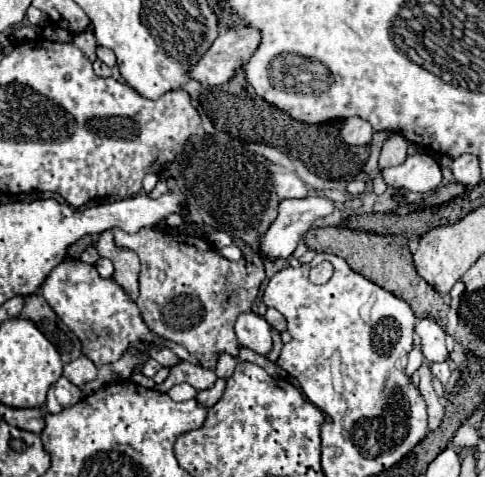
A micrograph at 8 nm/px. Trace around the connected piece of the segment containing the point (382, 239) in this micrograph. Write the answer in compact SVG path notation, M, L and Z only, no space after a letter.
M327 226L327 228L319 228L319 230L309 230L305 234L305 242L309 248L313 248L317 252L331 252L331 254L347 260L347 264L355 272L361 272L361 276L365 276L367 280L375 282L377 286L385 288L387 292L393 292L393 296L405 300L417 318L431 316L433 298L429 298L429 294L427 294L429 284L417 274L417 270L413 266L413 256L409 252L407 238L367 234L367 232L355 232L355 230L339 228L339 226Z

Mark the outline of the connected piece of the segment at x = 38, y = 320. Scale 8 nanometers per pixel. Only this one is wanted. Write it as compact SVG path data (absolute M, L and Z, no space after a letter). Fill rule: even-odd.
M39 294L27 296L27 302L25 302L25 306L23 306L23 310L21 310L19 316L33 318L33 322L41 328L41 332L59 350L61 360L65 364L77 360L83 354L81 352L81 340L61 322L61 318L53 312L53 308Z

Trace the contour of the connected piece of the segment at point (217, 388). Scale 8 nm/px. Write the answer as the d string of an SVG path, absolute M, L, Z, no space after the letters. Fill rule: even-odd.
M219 378L213 388L207 388L207 390L203 390L203 392L199 392L199 394L197 394L197 400L199 400L201 404L205 404L205 406L213 406L213 404L217 404L217 402L221 400L223 392L225 392L225 380Z

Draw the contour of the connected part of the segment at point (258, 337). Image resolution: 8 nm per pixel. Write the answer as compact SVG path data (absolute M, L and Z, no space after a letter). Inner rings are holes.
M253 312L241 314L235 322L235 334L237 334L239 346L245 346L261 356L267 356L273 346L269 330L271 328L269 328L267 320L261 316L255 316Z

